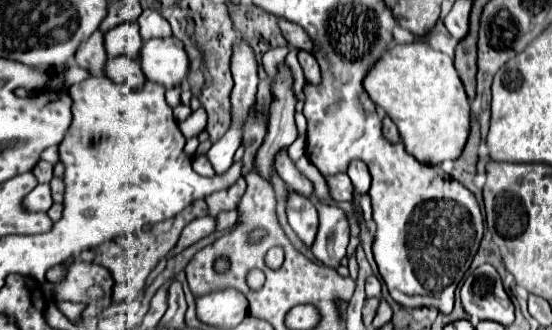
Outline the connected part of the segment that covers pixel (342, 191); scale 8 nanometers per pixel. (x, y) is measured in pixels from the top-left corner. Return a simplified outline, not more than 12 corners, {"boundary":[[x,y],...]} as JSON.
{"boundary":[[346,173],[326,177],[336,201],[352,201],[354,187]]}

